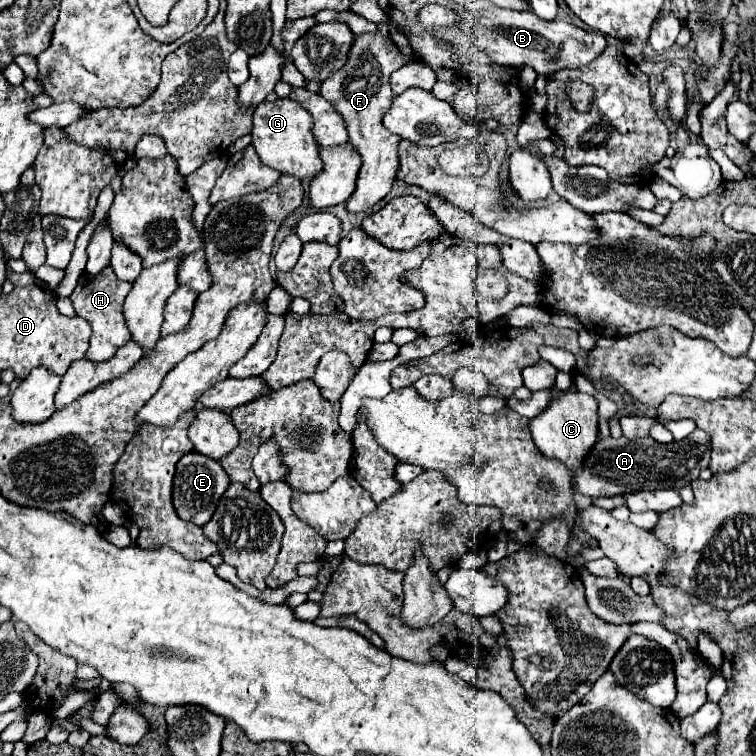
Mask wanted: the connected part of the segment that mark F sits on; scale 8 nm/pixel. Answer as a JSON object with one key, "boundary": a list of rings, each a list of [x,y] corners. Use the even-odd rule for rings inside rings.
{"boundary":[[[381,22],[377,24],[377,32],[365,32],[355,36],[345,68],[329,74],[327,80],[321,84],[319,94],[327,102],[331,102],[333,108],[337,108],[337,112],[343,116],[349,132],[349,142],[357,148],[357,152],[363,158],[357,188],[347,200],[347,208],[351,212],[363,212],[377,204],[391,190],[391,184],[395,180],[399,168],[397,144],[401,142],[401,138],[385,130],[383,116],[387,114],[393,100],[389,76],[411,60],[415,60],[415,56],[411,52],[409,40],[401,32],[397,32],[393,24]]]}

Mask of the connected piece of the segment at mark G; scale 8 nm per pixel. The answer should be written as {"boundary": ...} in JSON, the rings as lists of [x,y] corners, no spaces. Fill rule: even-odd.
{"boundary":[[[275,100],[275,102],[261,102],[253,114],[253,146],[263,164],[279,170],[281,174],[297,176],[299,180],[311,180],[323,168],[319,158],[319,144],[311,134],[313,116],[305,112],[293,100]]]}

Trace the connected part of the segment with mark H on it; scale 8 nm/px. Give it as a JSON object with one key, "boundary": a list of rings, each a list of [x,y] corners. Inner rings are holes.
{"boundary":[[[109,266],[103,268],[95,276],[89,274],[89,272],[81,274],[81,278],[77,282],[77,288],[71,294],[71,302],[73,302],[73,308],[75,308],[77,316],[89,320],[89,324],[93,328],[89,350],[87,350],[89,360],[105,362],[105,360],[113,358],[113,352],[117,352],[117,348],[121,348],[123,344],[127,344],[131,340],[131,334],[125,326],[123,312],[121,312],[123,300],[125,300],[129,288],[131,288],[131,284],[125,284],[123,280],[117,280],[115,272]]]}

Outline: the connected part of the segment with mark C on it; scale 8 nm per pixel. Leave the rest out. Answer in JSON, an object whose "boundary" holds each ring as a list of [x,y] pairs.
{"boundary":[[[551,388],[551,402],[539,416],[529,420],[529,428],[543,456],[557,458],[569,470],[575,470],[597,442],[597,400],[591,394]]]}

